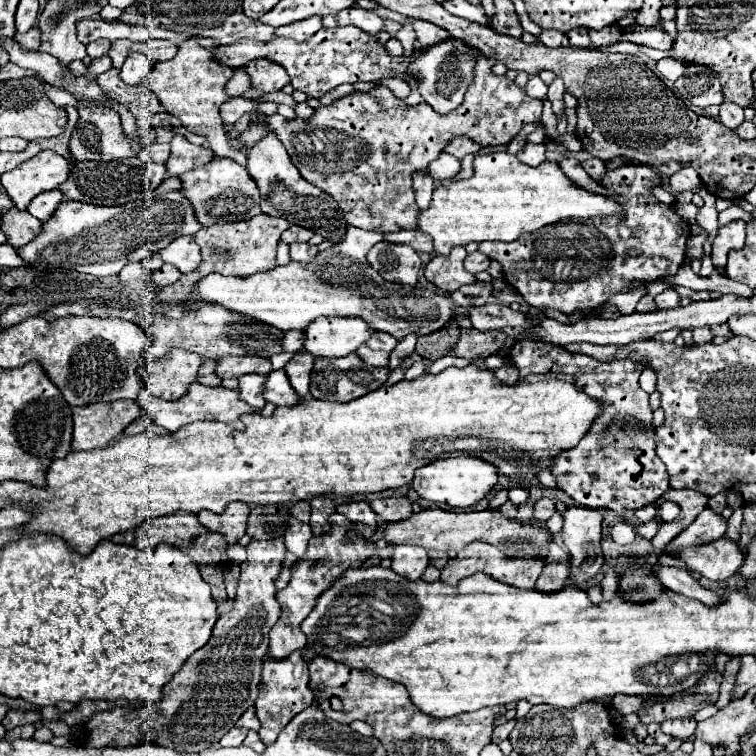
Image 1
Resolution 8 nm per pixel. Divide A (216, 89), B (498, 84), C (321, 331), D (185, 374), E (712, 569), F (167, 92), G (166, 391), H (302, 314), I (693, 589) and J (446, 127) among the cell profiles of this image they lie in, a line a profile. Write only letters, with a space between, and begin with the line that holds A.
A F
B J
C
D G
E
H
I

